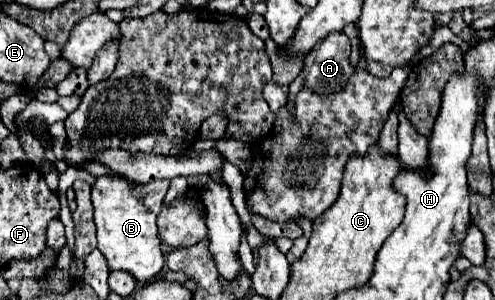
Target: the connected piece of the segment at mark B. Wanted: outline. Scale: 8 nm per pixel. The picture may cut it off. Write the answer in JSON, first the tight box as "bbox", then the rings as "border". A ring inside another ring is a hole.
{"bbox":[92,175,170,283],"border":[[[120,175],[96,177],[92,187],[94,223],[98,229],[98,249],[108,259],[112,271],[128,271],[136,281],[146,283],[156,277],[164,267],[160,251],[160,237],[156,227],[156,215],[162,209],[162,199],[170,181],[152,181],[148,185],[132,185]]]}

